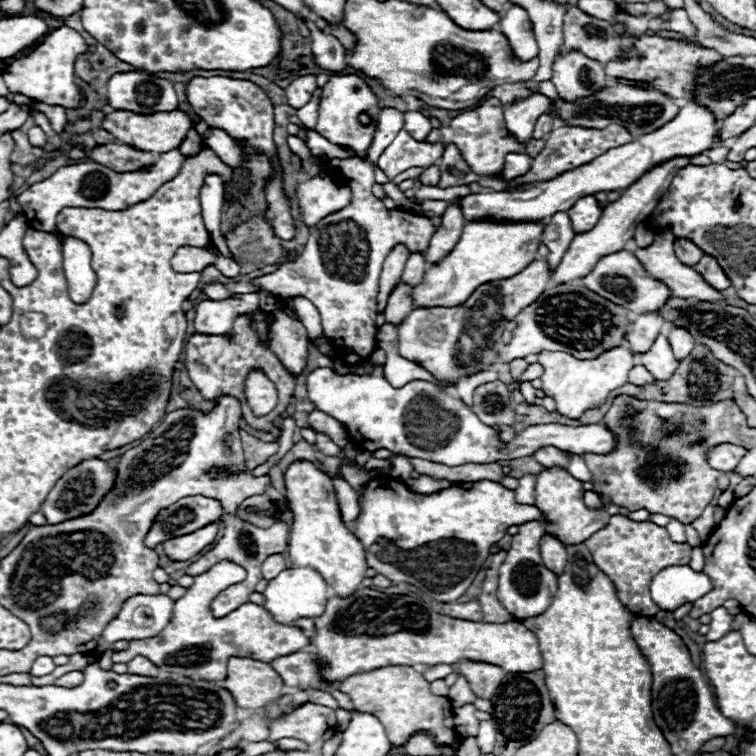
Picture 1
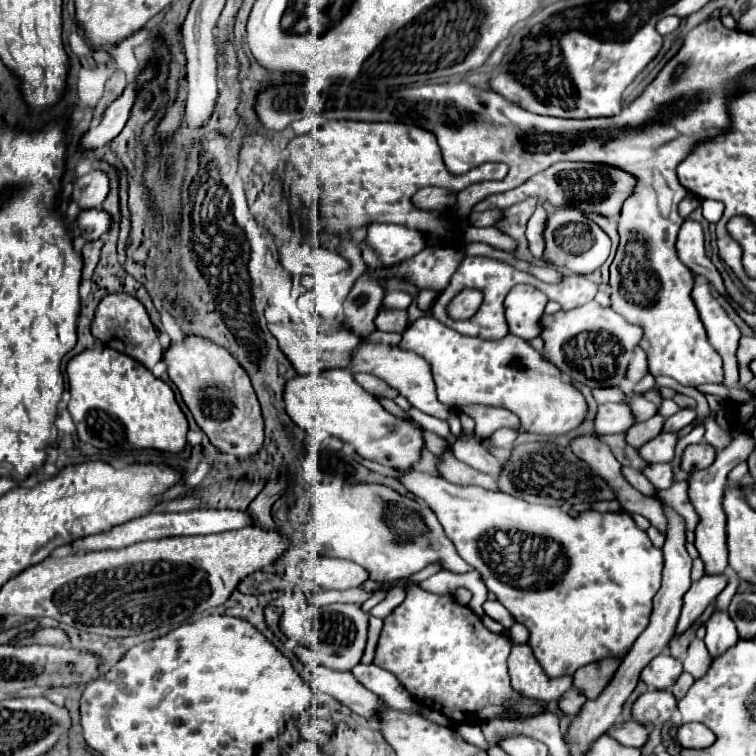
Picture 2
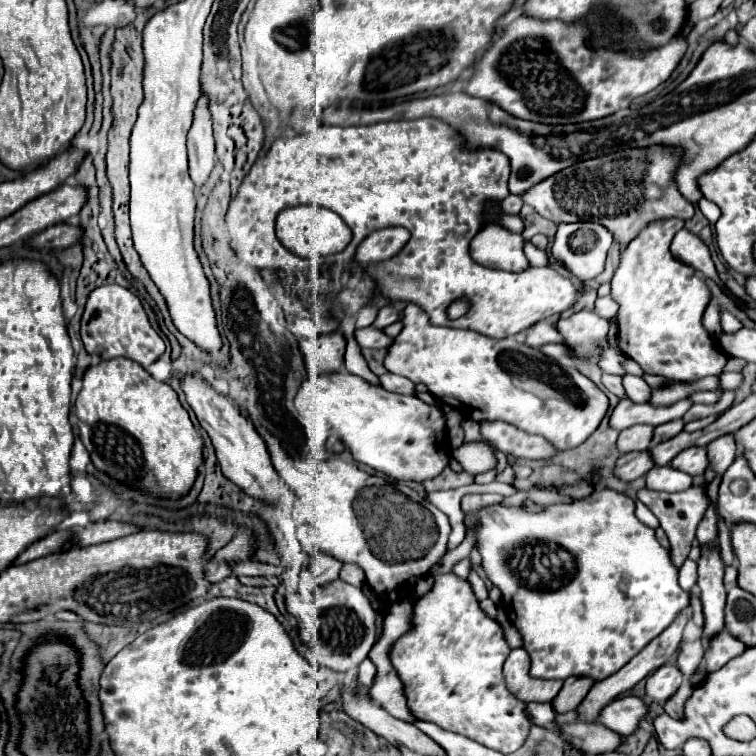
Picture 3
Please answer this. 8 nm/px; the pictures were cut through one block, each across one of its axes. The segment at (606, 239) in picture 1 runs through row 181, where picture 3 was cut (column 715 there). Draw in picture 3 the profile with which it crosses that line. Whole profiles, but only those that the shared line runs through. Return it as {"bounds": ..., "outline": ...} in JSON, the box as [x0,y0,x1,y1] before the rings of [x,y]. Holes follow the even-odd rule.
{"bounds":[704,630,746,674],"outline":[[[728,630],[720,632],[718,638],[712,638],[712,642],[708,642],[708,650],[704,654],[706,672],[712,674],[712,672],[720,670],[728,660],[744,654],[744,650],[746,650],[744,642],[740,642],[738,638],[732,638],[732,634],[728,634]]]}

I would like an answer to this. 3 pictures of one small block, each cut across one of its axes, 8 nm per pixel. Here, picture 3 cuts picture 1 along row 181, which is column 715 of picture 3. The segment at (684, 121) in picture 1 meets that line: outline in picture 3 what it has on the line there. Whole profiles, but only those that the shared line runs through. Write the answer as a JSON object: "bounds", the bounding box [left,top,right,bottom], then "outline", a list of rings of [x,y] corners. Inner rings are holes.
{"bounds":[698,550,726,642],"outline":[[[702,550],[698,560],[698,588],[704,610],[704,632],[702,640],[710,642],[716,634],[724,630],[724,606],[726,590],[722,584],[724,564],[720,560],[720,550]]]}

